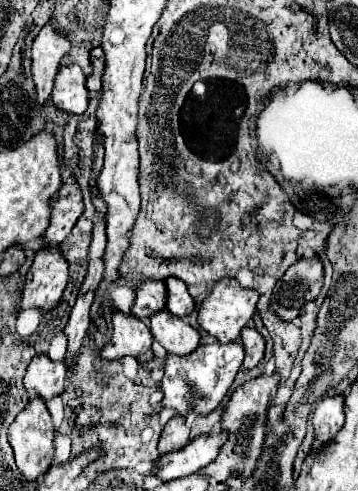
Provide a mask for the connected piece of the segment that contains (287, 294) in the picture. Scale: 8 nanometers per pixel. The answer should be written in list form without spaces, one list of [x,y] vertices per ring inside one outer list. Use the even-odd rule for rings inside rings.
[[[318,256],[300,258],[276,282],[270,308],[282,320],[294,320],[306,302],[314,302],[324,284],[324,266]]]

